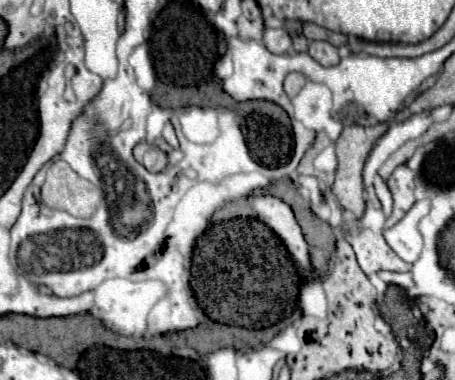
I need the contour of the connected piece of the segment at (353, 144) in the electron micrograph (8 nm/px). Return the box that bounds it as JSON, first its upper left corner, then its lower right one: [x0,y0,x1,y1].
[332,122,388,218]

